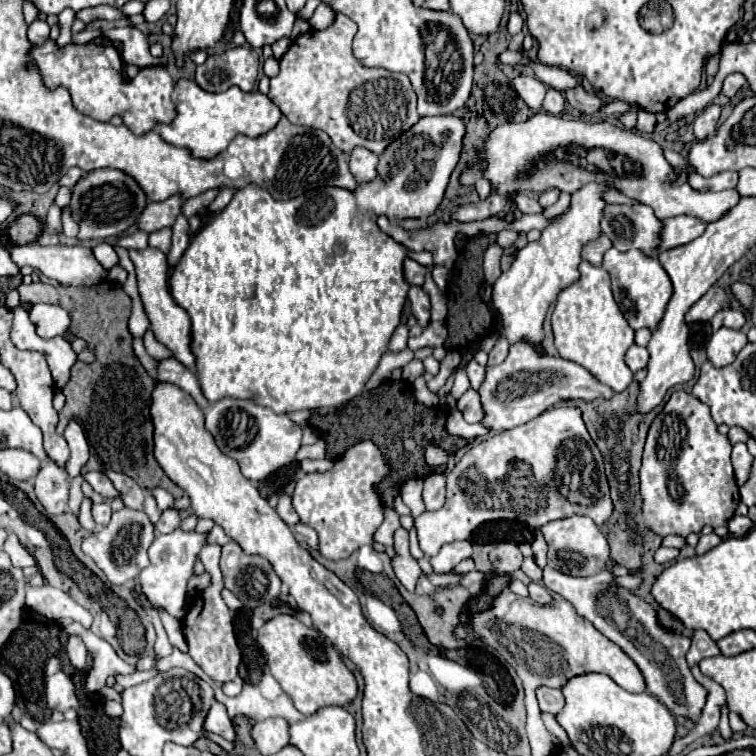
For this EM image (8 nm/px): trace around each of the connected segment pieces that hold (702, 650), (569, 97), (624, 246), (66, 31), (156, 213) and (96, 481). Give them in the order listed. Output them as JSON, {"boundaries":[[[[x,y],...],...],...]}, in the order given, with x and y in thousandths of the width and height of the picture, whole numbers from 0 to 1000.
{"boundaries":[[[[929,832],[918,835],[918,840],[915,840],[915,853],[913,853],[913,861],[910,861],[910,866],[907,866],[913,882],[921,880],[921,877],[926,877],[929,872],[944,869],[944,866],[952,866],[952,858],[950,858],[947,848],[942,848],[942,845],[937,843],[937,837],[929,835]]],[[[770,112],[749,120],[749,134],[751,134],[759,144],[765,144],[765,147],[770,147],[770,149],[775,149],[775,152],[791,149],[791,147],[802,139],[802,134],[794,131],[791,126],[778,126],[778,123],[770,118]]],[[[802,271],[794,300],[817,332],[847,329],[854,337],[868,337],[876,292],[868,290],[862,274]]],[[[85,12],[79,20],[79,49],[74,52],[74,57],[79,57],[79,62],[90,60],[95,54],[95,30],[101,25],[101,15],[98,12]]],[[[228,258],[220,266],[201,266],[185,284],[183,300],[196,308],[217,300],[228,300],[233,287],[241,282],[241,271],[243,271],[241,258]]],[[[122,623],[122,626],[111,626],[111,634],[122,642],[122,647],[127,652],[132,652],[135,657],[140,660],[153,660],[159,657],[159,652],[153,649],[153,644],[148,642],[148,636],[138,628],[138,626],[130,626],[130,623]]]]}

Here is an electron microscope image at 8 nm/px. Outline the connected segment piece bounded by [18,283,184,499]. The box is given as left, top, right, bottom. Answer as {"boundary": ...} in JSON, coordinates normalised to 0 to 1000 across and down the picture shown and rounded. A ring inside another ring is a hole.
{"boundary":[[[40,374],[26,377],[29,403],[69,401],[79,403],[93,414],[95,430],[93,438],[124,459],[130,478],[122,483],[103,480],[95,488],[95,501],[85,512],[87,536],[98,538],[101,557],[111,565],[119,594],[132,604],[132,610],[169,631],[175,631],[185,644],[217,644],[230,660],[238,660],[243,649],[228,639],[209,610],[204,607],[204,565],[198,554],[204,501],[193,493],[188,480],[180,478],[175,464],[175,443],[169,438],[172,417],[172,393],[161,385],[159,377],[132,374],[127,380],[85,380],[85,377],[61,377]],[[119,435],[119,438],[116,438]],[[130,448],[130,451],[127,451]],[[143,478],[143,480],[135,480]]]}

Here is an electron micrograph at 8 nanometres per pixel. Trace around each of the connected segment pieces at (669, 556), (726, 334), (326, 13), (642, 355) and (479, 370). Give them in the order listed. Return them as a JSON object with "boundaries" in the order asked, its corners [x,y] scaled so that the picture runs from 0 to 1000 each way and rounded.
{"boundaries":[[[[873,724],[868,731],[865,731],[865,742],[868,745],[884,745],[884,742],[892,742],[897,737],[897,726],[884,726],[884,724]]],[[[955,433],[950,435],[934,464],[937,464],[937,478],[944,480],[947,485],[958,485],[958,483],[966,483],[974,470],[984,462],[984,456],[989,454],[987,443],[981,438],[974,438],[974,435],[963,435],[963,433]]],[[[423,4],[415,15],[415,20],[407,25],[407,30],[410,30],[410,38],[421,41],[421,38],[431,38],[439,30],[439,25],[442,25],[442,15],[434,7]]],[[[836,456],[828,467],[828,483],[841,493],[844,488],[852,488],[857,483],[857,462],[854,459],[844,459],[844,456]]],[[[624,475],[624,478],[616,483],[616,493],[619,493],[619,499],[622,499],[624,515],[632,515],[635,507],[640,504],[640,485],[632,483],[632,480]]]]}

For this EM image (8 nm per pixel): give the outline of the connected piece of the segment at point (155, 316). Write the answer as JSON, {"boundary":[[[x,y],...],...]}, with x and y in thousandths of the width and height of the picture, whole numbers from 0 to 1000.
{"boundary":[[[193,327],[188,332],[172,329],[172,343],[177,348],[180,356],[180,366],[183,366],[183,385],[190,401],[190,409],[196,414],[196,422],[201,427],[201,438],[206,443],[206,448],[220,456],[225,464],[230,464],[230,472],[238,475],[238,480],[243,480],[249,488],[257,488],[259,475],[251,464],[251,427],[249,427],[249,414],[233,403],[233,398],[225,390],[222,382],[222,348],[220,348],[220,337],[212,329],[204,327]]]}

